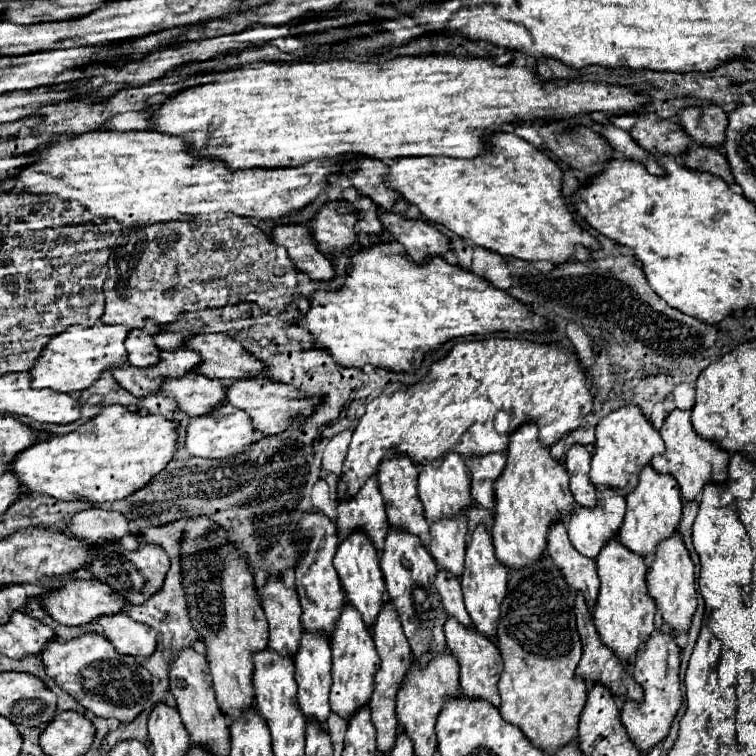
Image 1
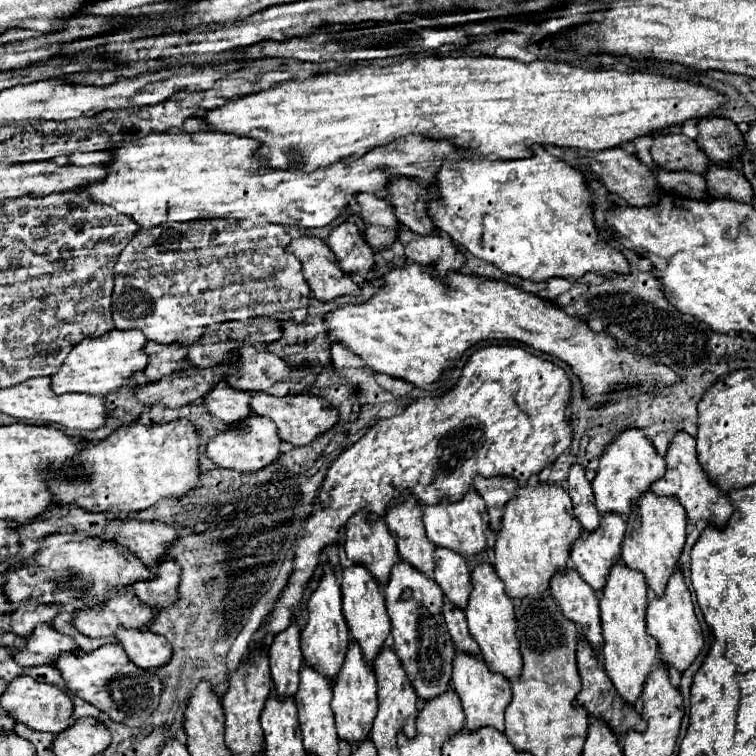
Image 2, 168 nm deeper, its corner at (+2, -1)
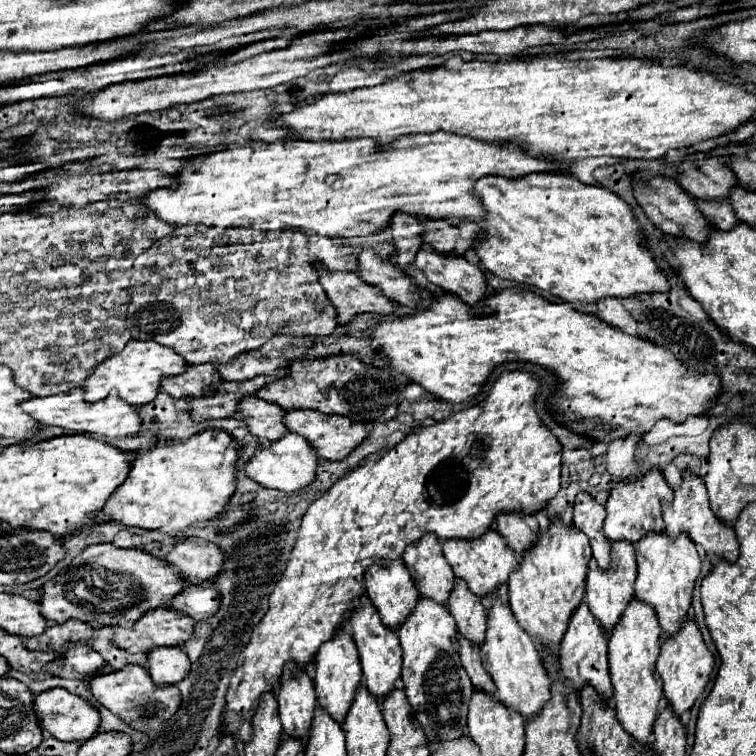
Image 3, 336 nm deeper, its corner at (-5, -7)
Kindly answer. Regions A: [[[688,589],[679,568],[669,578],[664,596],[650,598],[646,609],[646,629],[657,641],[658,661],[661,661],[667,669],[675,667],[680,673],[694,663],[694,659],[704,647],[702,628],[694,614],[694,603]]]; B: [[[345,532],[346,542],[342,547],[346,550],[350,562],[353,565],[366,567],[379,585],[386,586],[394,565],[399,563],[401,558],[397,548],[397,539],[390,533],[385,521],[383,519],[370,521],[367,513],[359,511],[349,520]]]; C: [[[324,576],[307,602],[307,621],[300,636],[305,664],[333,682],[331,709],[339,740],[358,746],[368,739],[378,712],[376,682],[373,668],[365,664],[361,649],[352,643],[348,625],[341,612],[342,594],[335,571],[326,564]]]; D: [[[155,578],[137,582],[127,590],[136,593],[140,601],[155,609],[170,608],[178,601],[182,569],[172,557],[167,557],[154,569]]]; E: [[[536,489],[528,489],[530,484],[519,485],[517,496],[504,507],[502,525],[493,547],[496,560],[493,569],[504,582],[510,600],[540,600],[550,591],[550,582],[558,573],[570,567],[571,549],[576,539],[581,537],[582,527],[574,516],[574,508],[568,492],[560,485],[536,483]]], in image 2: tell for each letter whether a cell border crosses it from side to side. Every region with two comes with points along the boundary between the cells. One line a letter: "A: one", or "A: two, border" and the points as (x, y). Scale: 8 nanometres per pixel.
A: one
B: one
C: two, border (351, 642), (348, 645), (343, 662), (333, 682)
D: one
E: one

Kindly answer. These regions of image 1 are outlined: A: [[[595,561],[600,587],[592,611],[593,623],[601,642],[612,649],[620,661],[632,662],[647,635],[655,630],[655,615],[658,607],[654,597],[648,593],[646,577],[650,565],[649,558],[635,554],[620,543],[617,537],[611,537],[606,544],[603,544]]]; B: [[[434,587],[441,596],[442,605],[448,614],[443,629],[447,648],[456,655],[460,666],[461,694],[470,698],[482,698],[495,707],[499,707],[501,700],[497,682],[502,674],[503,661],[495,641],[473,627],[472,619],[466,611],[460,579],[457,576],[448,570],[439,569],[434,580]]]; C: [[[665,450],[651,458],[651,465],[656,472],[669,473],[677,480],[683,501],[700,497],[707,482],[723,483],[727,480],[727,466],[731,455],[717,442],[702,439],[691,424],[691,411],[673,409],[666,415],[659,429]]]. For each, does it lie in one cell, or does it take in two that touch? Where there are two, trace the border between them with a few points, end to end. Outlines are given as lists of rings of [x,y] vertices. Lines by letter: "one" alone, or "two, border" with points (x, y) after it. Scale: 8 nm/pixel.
A: one
B: two, border (448, 615), (453, 615), (463, 625), (472, 627)
C: one

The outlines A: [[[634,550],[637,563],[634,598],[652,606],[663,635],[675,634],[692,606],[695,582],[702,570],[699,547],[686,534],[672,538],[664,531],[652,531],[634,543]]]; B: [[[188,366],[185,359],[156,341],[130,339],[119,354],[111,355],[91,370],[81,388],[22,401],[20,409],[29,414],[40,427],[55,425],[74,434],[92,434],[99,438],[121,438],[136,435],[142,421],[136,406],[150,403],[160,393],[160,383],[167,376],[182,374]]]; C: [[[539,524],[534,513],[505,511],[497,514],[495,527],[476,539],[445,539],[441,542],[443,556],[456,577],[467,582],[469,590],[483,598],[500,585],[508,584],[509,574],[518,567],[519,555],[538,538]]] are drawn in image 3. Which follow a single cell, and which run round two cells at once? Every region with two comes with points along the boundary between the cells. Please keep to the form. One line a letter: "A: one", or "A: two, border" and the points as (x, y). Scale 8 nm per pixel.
A: one
B: two, border (79, 389), (88, 401), (99, 400), (115, 393), (135, 406)
C: two, border (495, 527), (507, 545), (518, 555)

